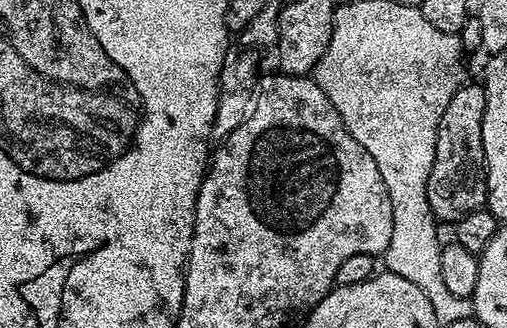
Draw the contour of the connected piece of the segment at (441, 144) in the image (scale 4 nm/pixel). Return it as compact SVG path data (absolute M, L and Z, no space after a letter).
M481 84L458 86L452 95L444 115L440 115L440 127L436 131L436 155L432 163L432 175L428 175L428 203L439 222L457 223L470 213L483 208L486 204L486 160L484 159L484 111L486 110L486 90Z

